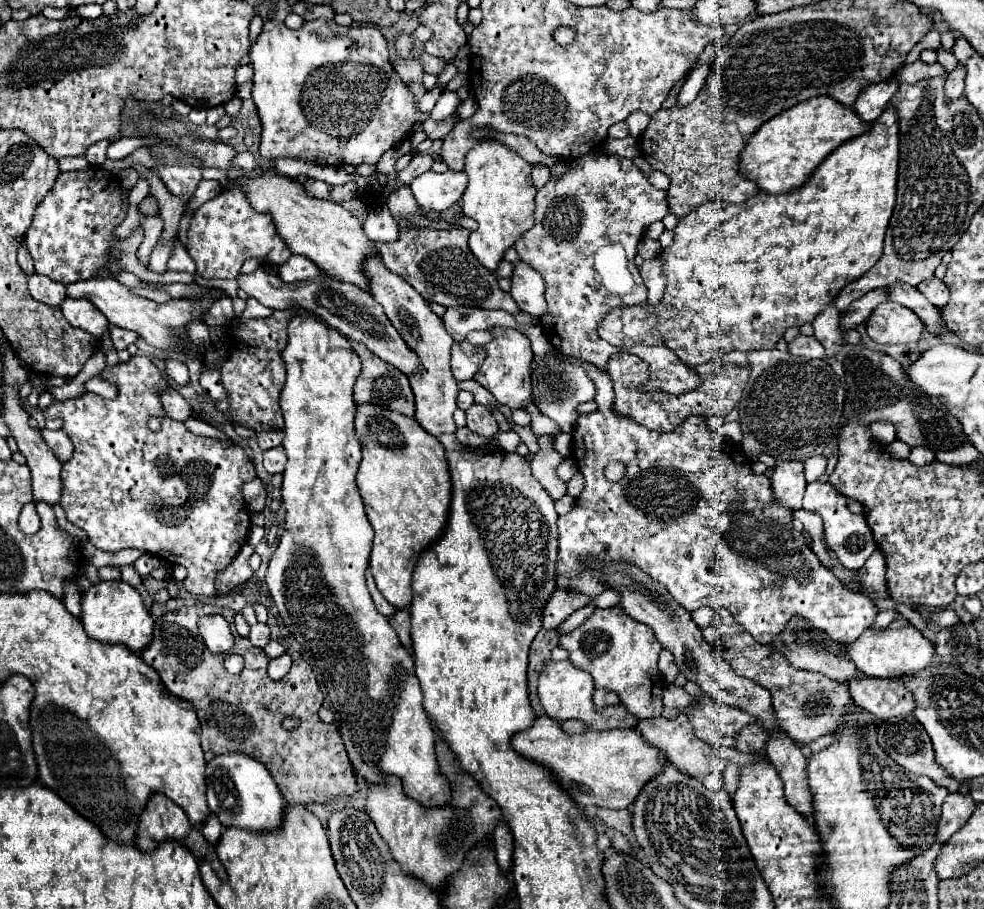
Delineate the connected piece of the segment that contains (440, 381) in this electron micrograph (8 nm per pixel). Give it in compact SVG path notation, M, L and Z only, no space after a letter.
M373 254L365 260L365 274L369 276L371 296L383 306L387 318L397 328L405 344L409 344L409 350L413 350L419 356L421 370L415 374L409 374L409 384L415 394L415 420L433 436L441 436L445 432L455 432L457 426L453 422L453 412L457 408L455 396L459 392L457 382L451 376L449 370L449 350L453 344L453 338L443 326L443 320L429 308L429 304L421 298L417 290L411 288L401 276L389 272L379 254Z

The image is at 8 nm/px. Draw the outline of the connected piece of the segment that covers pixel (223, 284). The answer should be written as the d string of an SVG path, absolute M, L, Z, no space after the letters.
M195 276L195 283L206 288L218 288L232 298L238 297L238 283L236 279L205 279Z

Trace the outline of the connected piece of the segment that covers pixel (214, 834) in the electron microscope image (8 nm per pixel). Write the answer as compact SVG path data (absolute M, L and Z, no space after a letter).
M209 816L205 820L205 824L201 826L201 834L205 836L205 840L209 844L217 844L219 842L219 838L221 838L221 824L219 824L217 816Z

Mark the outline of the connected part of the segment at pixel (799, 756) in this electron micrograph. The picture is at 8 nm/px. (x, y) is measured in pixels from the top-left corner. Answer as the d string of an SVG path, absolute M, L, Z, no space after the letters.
M775 728L775 736L769 738L765 754L769 762L775 766L775 770L781 774L787 802L797 812L811 818L813 816L813 794L809 792L809 782L805 776L803 752L793 744L793 740L785 732Z

